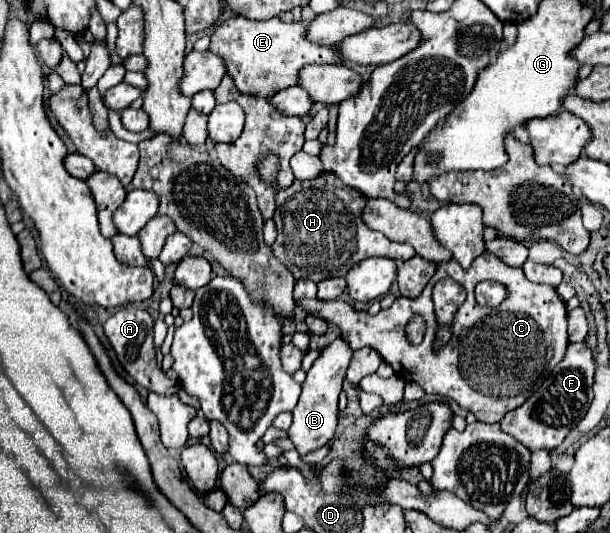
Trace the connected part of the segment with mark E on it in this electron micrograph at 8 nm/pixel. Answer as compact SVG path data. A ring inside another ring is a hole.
M232 17L224 21L212 35L210 51L224 57L228 75L234 79L240 93L258 95L264 99L274 97L282 89L298 85L298 73L304 65L342 63L336 47L314 45L306 39L306 23L282 23L276 17L268 21L252 21L246 17Z

